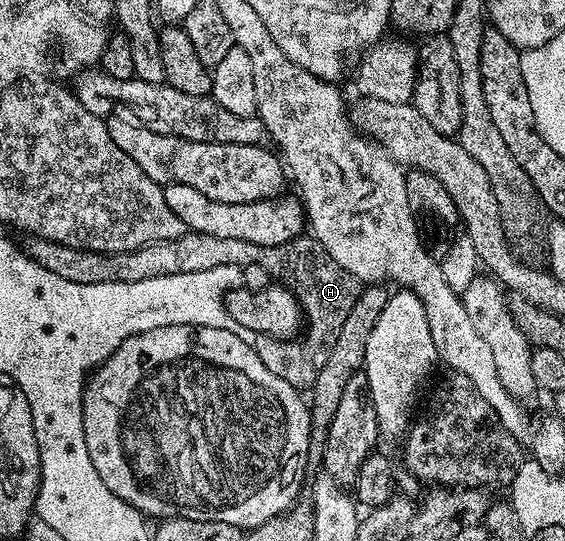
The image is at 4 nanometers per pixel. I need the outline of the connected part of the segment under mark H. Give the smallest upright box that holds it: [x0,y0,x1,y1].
[27,231,363,391]

